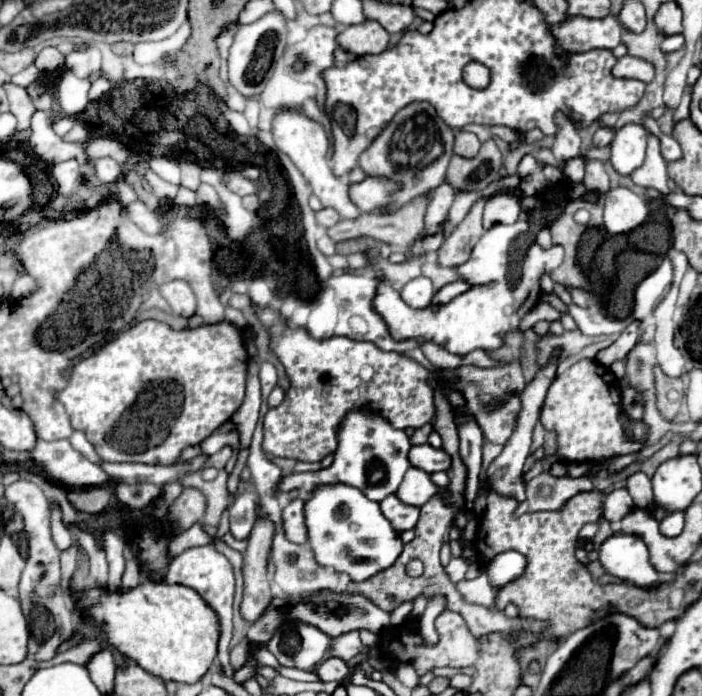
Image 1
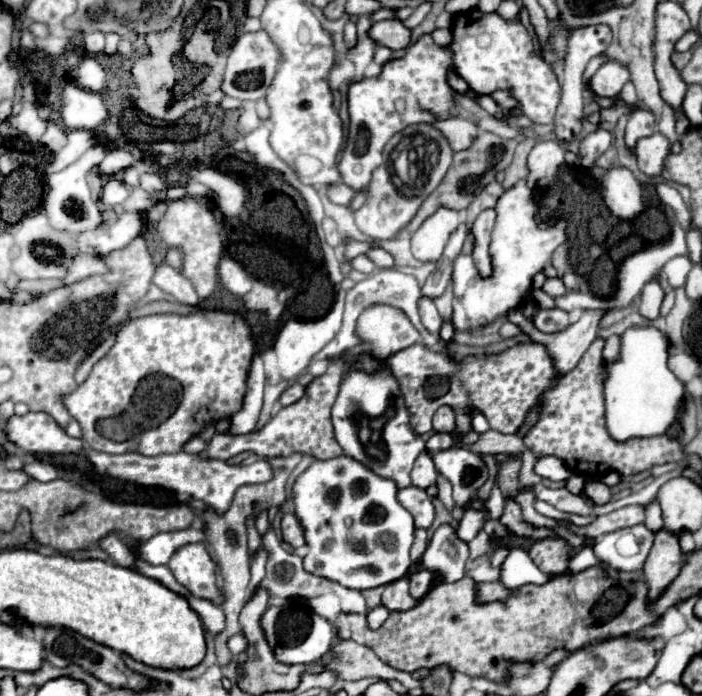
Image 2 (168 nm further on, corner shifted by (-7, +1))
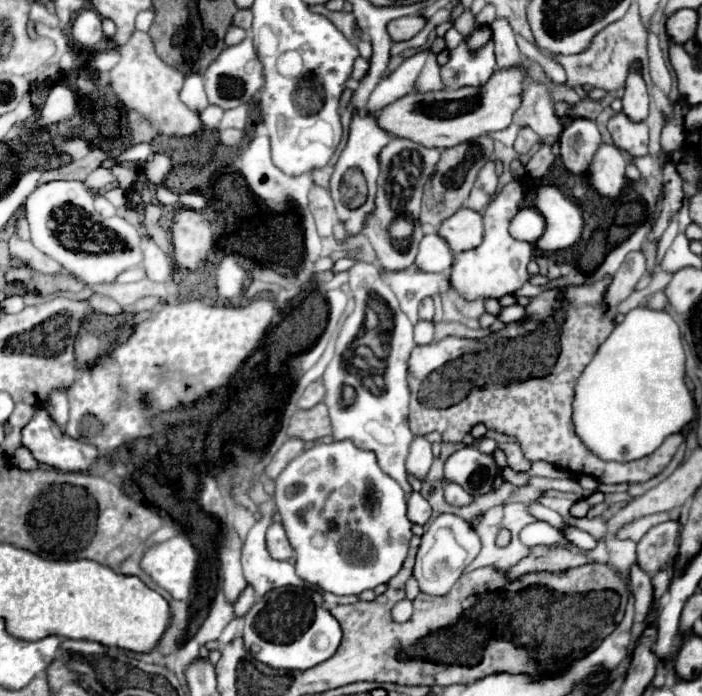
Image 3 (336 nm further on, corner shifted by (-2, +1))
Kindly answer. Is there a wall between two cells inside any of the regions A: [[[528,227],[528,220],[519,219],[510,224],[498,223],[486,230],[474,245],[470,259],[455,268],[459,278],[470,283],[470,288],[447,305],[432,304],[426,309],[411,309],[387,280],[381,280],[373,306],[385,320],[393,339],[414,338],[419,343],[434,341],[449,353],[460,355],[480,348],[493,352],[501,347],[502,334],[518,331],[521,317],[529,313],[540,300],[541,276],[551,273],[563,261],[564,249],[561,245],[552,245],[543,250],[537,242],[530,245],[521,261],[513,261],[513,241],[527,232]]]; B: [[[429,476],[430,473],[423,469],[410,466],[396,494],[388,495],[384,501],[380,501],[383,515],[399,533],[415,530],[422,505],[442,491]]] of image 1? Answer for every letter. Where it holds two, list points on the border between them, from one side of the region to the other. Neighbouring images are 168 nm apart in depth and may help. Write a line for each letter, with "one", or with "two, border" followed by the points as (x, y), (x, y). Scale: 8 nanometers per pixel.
A: one
B: two, border (396, 493), (404, 502), (414, 504), (419, 508)

